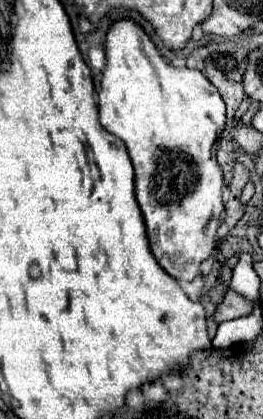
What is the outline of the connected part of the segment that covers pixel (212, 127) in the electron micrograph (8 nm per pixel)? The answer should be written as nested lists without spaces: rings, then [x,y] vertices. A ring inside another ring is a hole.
[[[119,20],[111,26],[111,30],[107,32],[105,56],[107,56],[107,66],[101,78],[101,92],[99,92],[101,126],[113,136],[117,136],[119,140],[123,140],[127,146],[127,152],[135,170],[135,200],[143,214],[149,248],[155,260],[175,280],[191,282],[193,278],[201,274],[199,270],[201,262],[211,258],[215,250],[215,234],[217,234],[221,212],[223,212],[223,202],[221,202],[223,172],[217,164],[217,158],[213,156],[217,136],[219,132],[223,132],[223,126],[225,126],[223,98],[217,92],[217,88],[203,76],[203,72],[171,66],[159,54],[159,50],[143,32],[143,28],[135,24],[133,20]],[[159,154],[175,154],[175,158],[185,158],[187,162],[193,162],[193,170],[197,174],[195,188],[185,192],[179,198],[179,202],[161,202],[159,196],[155,194],[157,190],[155,166],[157,166]]]

